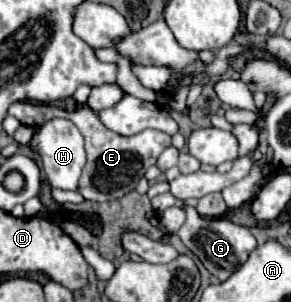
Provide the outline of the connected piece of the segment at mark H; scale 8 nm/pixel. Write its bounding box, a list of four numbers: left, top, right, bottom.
[32,118,86,190]

